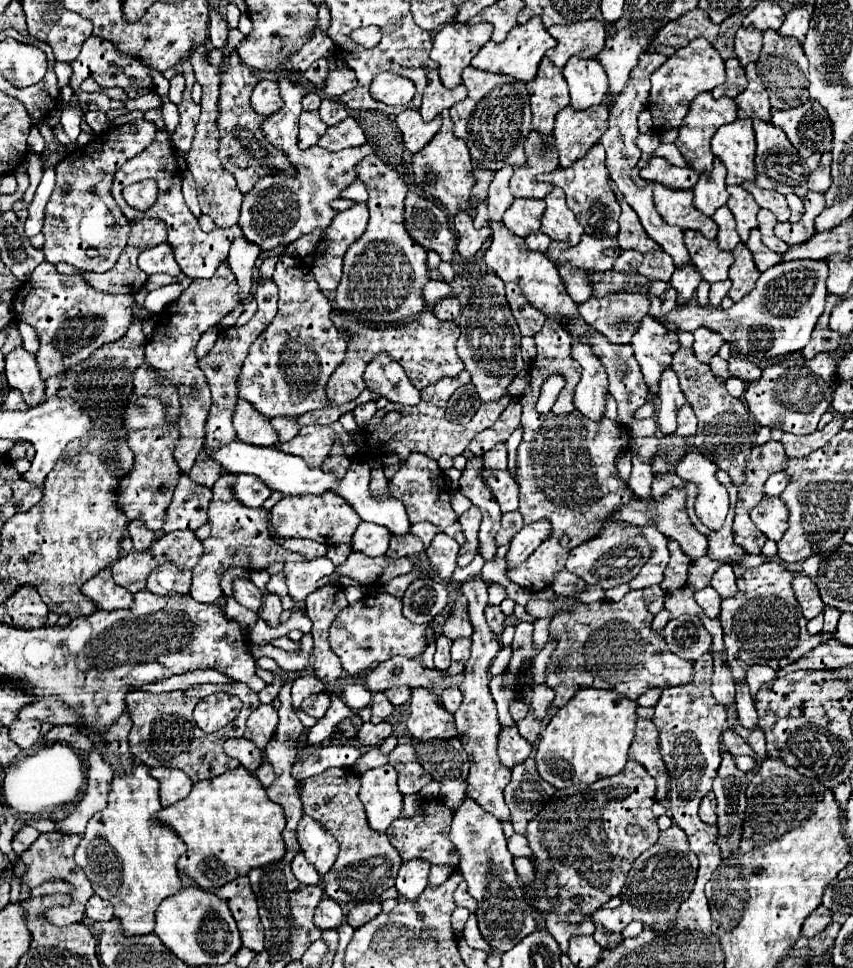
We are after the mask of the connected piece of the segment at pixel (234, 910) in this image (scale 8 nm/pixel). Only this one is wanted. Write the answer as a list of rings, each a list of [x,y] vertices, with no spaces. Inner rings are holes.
[[[247,876],[235,878],[233,882],[227,882],[225,886],[217,888],[215,894],[227,902],[233,918],[237,920],[241,942],[245,948],[253,952],[261,952],[265,949],[265,932],[259,912],[257,912],[257,900],[251,890],[251,884]]]

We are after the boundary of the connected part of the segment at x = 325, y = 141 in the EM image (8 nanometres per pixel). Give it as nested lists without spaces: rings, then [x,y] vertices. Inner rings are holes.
[[[347,116],[347,120],[339,122],[337,126],[331,126],[319,140],[319,146],[325,150],[343,150],[351,146],[365,144],[365,132],[357,124],[355,118]]]

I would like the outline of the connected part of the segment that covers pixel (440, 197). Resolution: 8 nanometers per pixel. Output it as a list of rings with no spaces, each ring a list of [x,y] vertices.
[[[443,110],[441,116],[443,116],[441,130],[433,136],[433,140],[425,148],[421,148],[411,158],[411,166],[413,166],[413,184],[411,186],[421,198],[439,202],[443,208],[447,208],[447,212],[451,216],[455,216],[457,212],[467,212],[469,216],[475,216],[475,210],[471,206],[471,188],[475,184],[475,178],[471,174],[473,164],[471,164],[469,150],[463,144],[463,140],[455,138],[449,110]]]

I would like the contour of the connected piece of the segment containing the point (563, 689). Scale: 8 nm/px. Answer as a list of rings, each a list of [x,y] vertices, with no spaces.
[[[631,590],[621,602],[573,604],[557,612],[551,620],[551,636],[557,636],[559,644],[545,678],[549,688],[555,690],[553,706],[565,706],[583,688],[615,690],[629,700],[637,700],[649,688],[693,682],[693,662],[675,656],[667,648],[663,632],[653,632],[651,622],[653,614],[647,610],[641,590]]]

